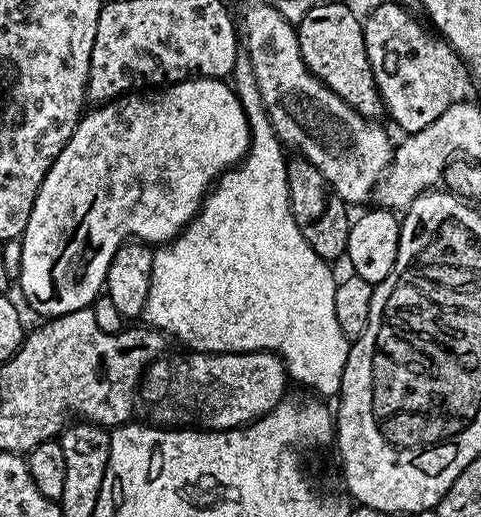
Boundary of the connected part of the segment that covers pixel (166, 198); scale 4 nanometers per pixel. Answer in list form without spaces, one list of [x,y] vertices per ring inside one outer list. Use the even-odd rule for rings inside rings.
[[[189,78],[183,82],[171,82],[161,88],[149,92],[131,92],[121,98],[111,98],[110,101],[87,109],[76,124],[68,144],[56,156],[44,184],[40,184],[40,192],[34,197],[34,207],[22,240],[22,271],[16,275],[17,281],[22,281],[22,294],[26,302],[38,314],[46,314],[47,319],[59,318],[61,314],[85,310],[94,299],[103,293],[106,284],[108,264],[112,264],[112,256],[128,240],[137,240],[147,244],[165,244],[183,230],[198,214],[202,199],[217,182],[219,175],[231,166],[243,161],[246,149],[250,147],[250,125],[246,119],[246,109],[240,104],[233,85],[221,78]]]

